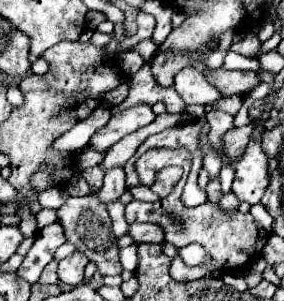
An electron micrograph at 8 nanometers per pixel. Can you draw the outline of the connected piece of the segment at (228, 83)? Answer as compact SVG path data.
M206 67L204 77L214 83L218 91L222 91L226 97L234 93L248 93L256 85L260 85L260 79L254 71L228 71L228 69L210 69Z

